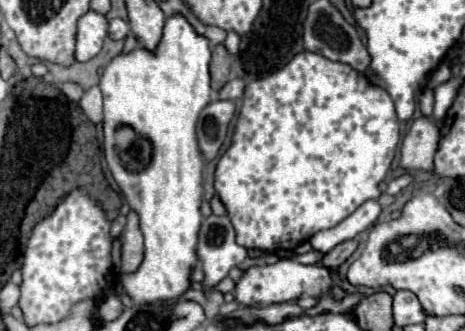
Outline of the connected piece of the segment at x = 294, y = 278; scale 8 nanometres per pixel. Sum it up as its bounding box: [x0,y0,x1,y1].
[234,259,336,307]

